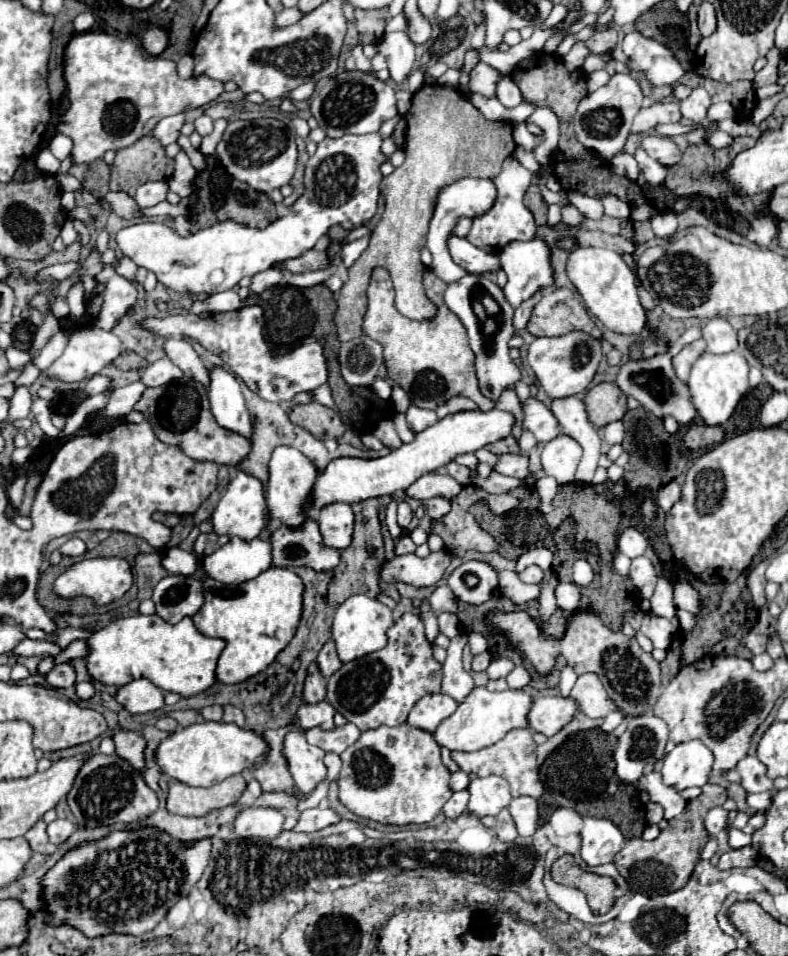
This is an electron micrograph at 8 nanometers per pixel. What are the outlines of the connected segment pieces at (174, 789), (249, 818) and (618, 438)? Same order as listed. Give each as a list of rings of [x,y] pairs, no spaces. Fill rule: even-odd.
[[[231,775],[229,779],[213,785],[213,787],[189,787],[175,779],[169,779],[169,793],[167,793],[167,811],[173,815],[189,815],[189,817],[203,817],[213,809],[221,809],[239,801],[245,779],[241,775]]]
[[[251,807],[237,815],[235,833],[239,837],[275,839],[283,831],[283,813],[273,807]]]
[[[615,421],[611,425],[607,425],[603,431],[603,439],[609,443],[609,445],[615,445],[615,443],[621,443],[623,437],[625,437],[625,427],[621,421]]]

